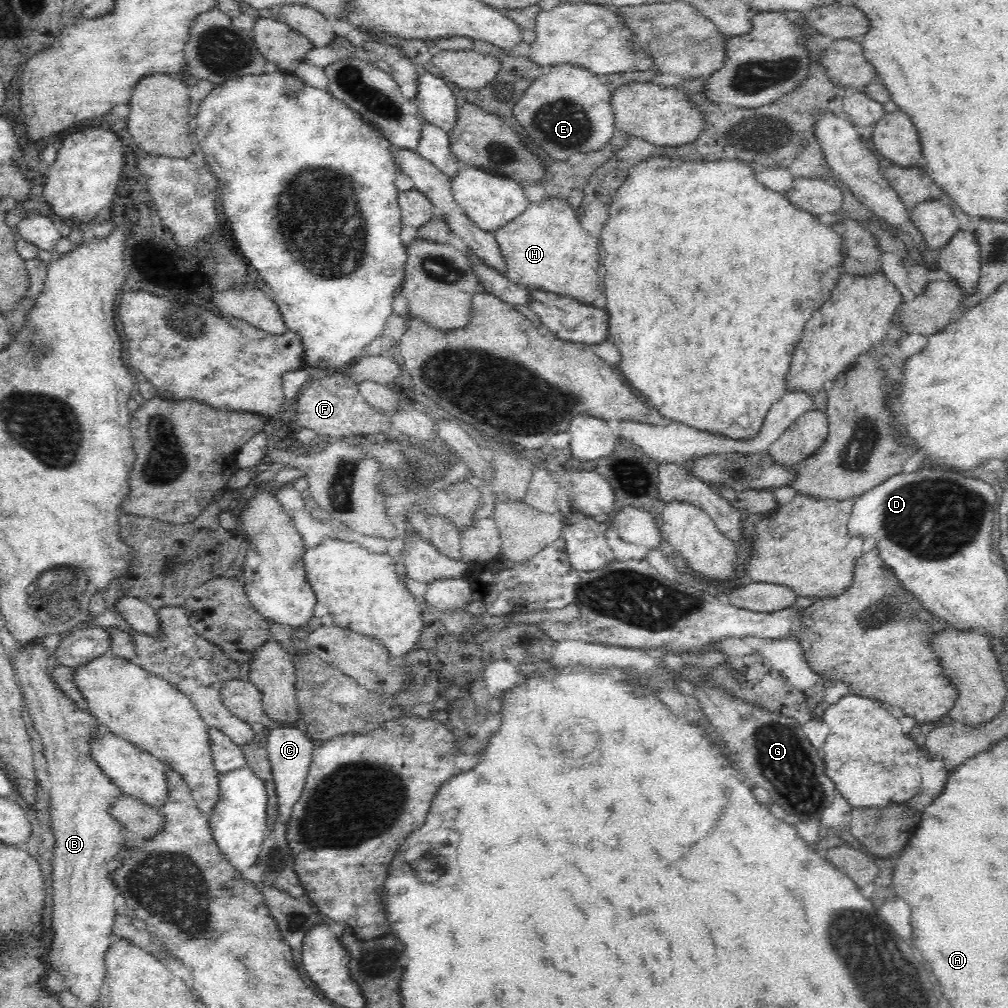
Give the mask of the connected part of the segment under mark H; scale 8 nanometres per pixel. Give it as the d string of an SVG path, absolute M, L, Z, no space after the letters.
M547 197L529 203L528 208L506 226L495 231L495 239L506 261L503 274L528 290L549 290L592 305L602 294L598 280L598 248L596 236L586 234L578 220L579 210L560 197Z

